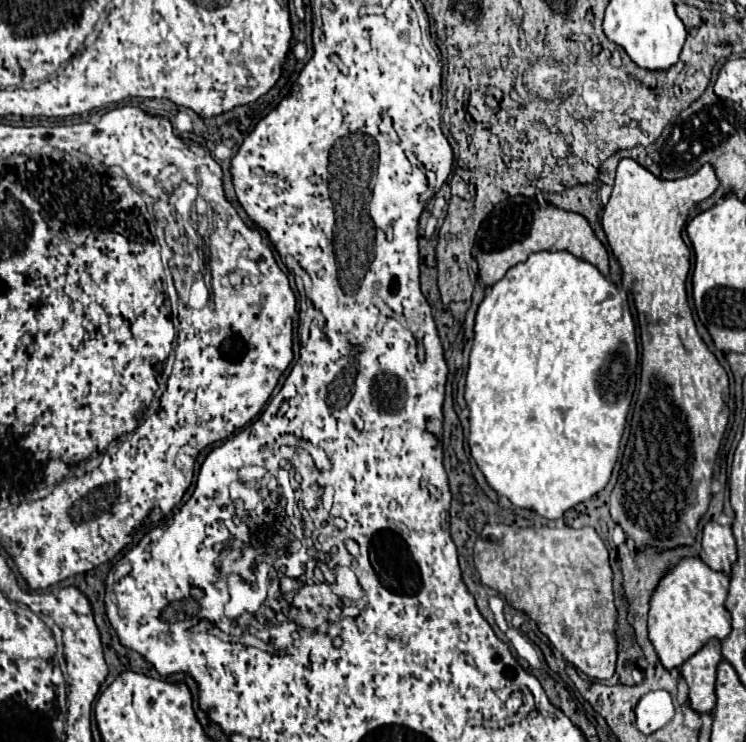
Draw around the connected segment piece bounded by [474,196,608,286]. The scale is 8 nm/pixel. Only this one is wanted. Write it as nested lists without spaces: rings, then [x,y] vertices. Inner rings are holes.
[[[514,196],[498,202],[480,224],[474,246],[474,258],[480,268],[478,276],[484,286],[494,286],[508,272],[508,268],[524,262],[528,254],[540,250],[568,250],[582,260],[588,260],[604,276],[608,276],[608,252],[582,214],[566,212],[562,208],[554,208],[552,204],[540,206],[534,198],[526,196]]]

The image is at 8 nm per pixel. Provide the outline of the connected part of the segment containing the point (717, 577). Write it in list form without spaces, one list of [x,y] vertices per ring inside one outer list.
[[[682,558],[670,566],[650,596],[648,636],[664,668],[680,668],[710,638],[724,640],[730,634],[730,612],[724,602],[730,578],[708,568],[700,558]]]

